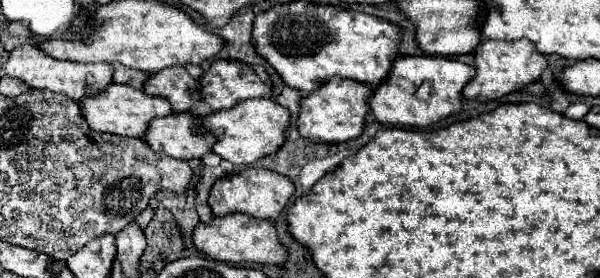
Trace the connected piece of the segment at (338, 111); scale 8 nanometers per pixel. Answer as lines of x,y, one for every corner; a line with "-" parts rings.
332,77
310,95
302,97
300,113
298,113
298,131
302,137
318,143
342,143
360,137
364,127
364,117
368,113
366,99
372,93
368,85
360,85
356,81

